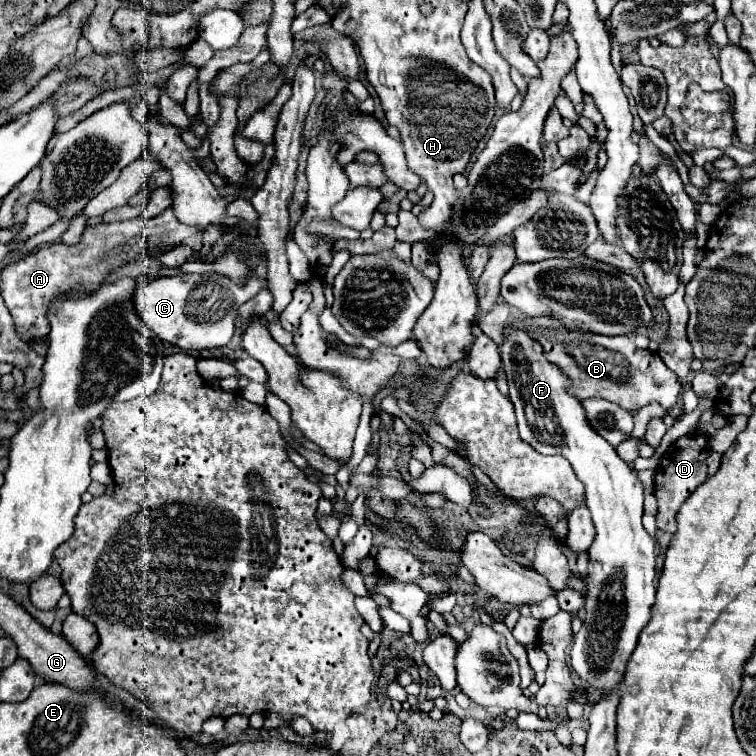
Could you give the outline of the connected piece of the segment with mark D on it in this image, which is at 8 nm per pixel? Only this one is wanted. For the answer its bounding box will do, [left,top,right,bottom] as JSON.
[655,431,709,533]

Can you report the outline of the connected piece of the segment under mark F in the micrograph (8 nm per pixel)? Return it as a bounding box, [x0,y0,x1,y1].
[501,327,655,697]

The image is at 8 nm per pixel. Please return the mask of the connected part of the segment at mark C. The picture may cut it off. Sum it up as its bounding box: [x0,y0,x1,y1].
[133,273,259,351]

